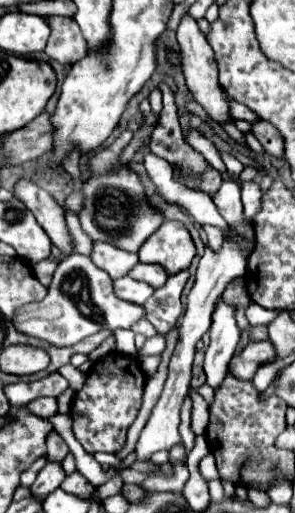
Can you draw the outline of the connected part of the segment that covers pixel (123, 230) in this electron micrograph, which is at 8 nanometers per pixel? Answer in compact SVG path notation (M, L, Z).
M123 132L111 146L97 152L89 160L89 178L83 182L83 194L85 202L79 214L81 226L85 234L93 242L109 242L111 246L117 246L121 250L137 252L141 244L163 224L163 214L151 206L145 186L135 170L129 166L113 166L121 150L127 146L127 132Z

